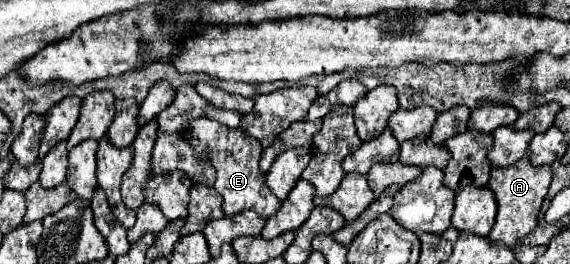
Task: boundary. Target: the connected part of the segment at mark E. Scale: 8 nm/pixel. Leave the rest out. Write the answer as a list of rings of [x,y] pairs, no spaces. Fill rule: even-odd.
[[[194,119],[190,123],[190,133],[194,135],[194,151],[198,151],[198,155],[204,153],[204,149],[208,149],[208,157],[210,163],[216,167],[216,191],[222,195],[222,211],[226,217],[232,217],[240,211],[252,209],[256,211],[260,217],[268,219],[272,217],[278,209],[280,209],[280,201],[272,195],[272,191],[266,187],[264,175],[258,169],[258,161],[260,161],[260,153],[262,153],[262,145],[252,137],[246,135],[242,129],[230,129],[218,121],[212,119]]]

